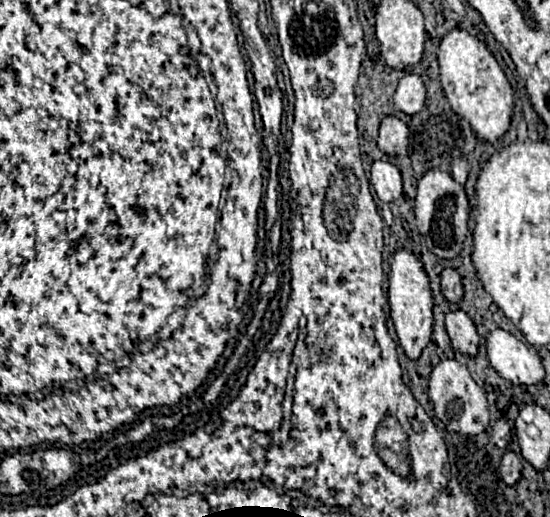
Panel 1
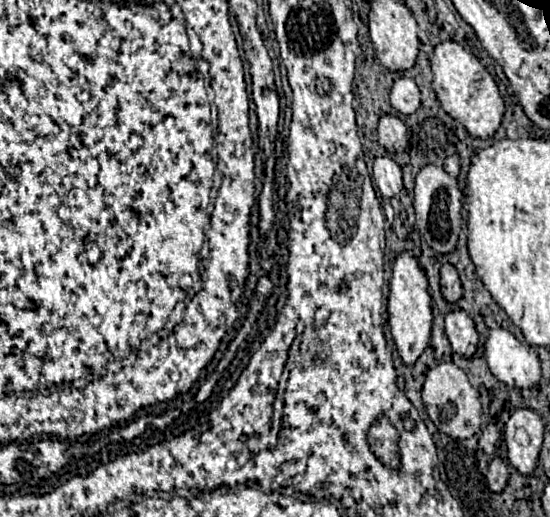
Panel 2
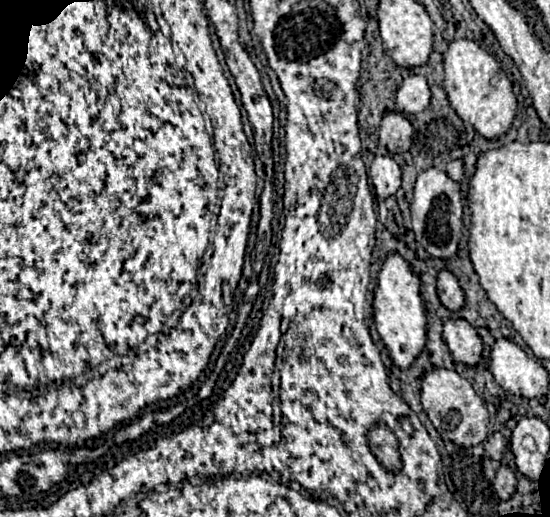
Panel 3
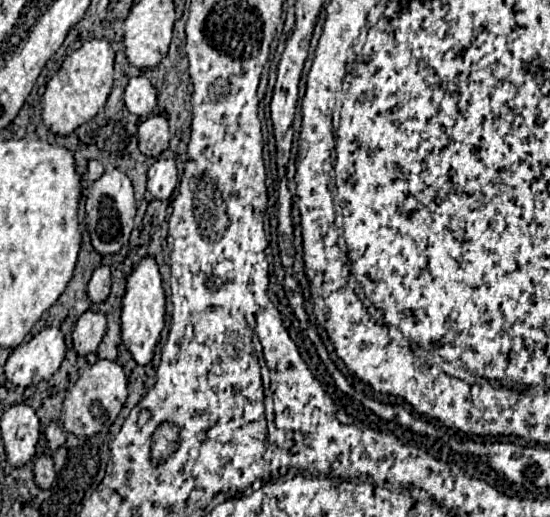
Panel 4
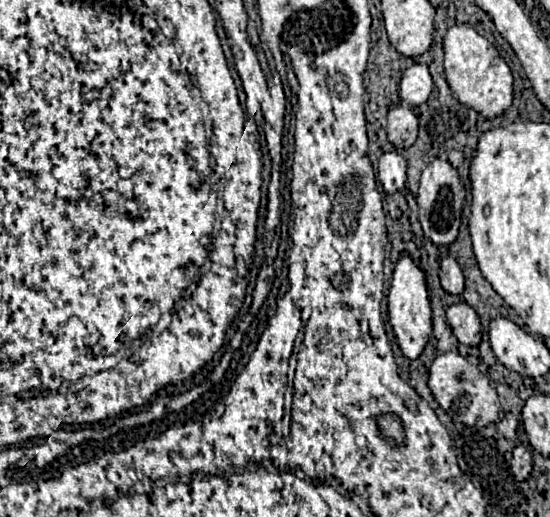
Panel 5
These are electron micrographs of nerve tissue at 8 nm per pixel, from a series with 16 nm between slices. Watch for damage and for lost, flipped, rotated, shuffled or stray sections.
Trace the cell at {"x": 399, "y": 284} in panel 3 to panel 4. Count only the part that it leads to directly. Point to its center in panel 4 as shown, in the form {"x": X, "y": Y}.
{"x": 143, "y": 306}

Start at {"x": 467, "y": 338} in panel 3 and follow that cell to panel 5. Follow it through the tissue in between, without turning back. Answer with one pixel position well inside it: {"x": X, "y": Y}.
{"x": 467, "y": 327}

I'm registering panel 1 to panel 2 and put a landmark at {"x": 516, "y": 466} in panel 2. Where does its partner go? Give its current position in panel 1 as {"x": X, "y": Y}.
{"x": 529, "y": 459}

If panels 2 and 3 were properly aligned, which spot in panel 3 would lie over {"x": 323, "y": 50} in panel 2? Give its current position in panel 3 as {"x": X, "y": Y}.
{"x": 323, "y": 52}

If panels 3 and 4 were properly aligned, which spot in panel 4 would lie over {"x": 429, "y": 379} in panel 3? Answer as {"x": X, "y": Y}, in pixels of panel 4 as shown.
{"x": 118, "y": 372}

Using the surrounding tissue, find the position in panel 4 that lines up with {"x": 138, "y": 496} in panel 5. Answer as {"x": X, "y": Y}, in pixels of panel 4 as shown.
{"x": 424, "y": 503}

